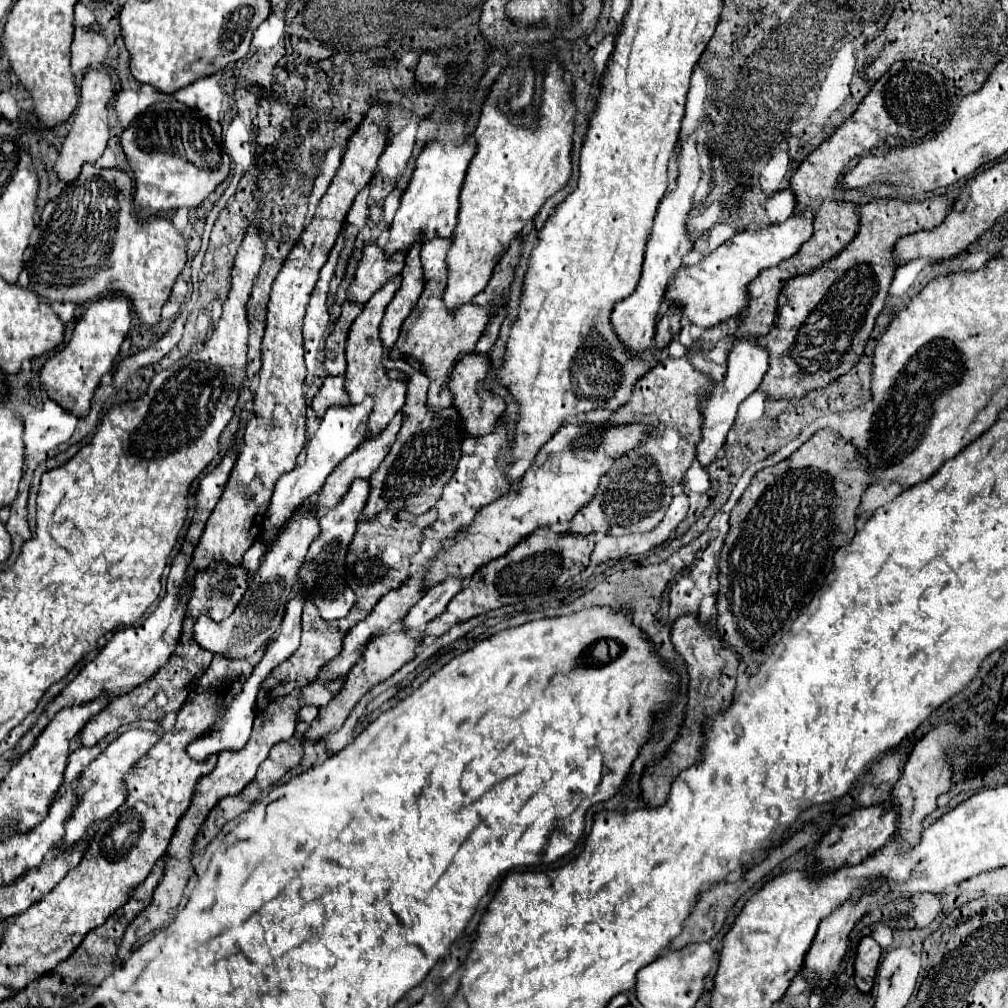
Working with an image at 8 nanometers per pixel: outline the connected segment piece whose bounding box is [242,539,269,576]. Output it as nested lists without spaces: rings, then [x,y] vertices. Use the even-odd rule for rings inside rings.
[[[257,539],[253,543],[253,546],[244,554],[242,566],[249,576],[253,576],[258,570],[261,563],[260,560],[267,553],[268,549],[260,539]]]

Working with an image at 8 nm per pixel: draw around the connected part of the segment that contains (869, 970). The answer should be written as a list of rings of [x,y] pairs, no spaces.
[[[865,936],[857,946],[857,956],[853,964],[855,968],[853,978],[861,992],[869,992],[873,988],[873,978],[875,978],[879,958],[881,958],[881,946],[871,936]]]

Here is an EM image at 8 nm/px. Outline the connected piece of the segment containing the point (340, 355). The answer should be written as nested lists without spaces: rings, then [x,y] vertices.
[[[347,302],[341,306],[341,316],[335,322],[331,336],[325,340],[325,372],[327,376],[345,374],[345,340],[353,320],[361,314],[363,306],[349,306]]]

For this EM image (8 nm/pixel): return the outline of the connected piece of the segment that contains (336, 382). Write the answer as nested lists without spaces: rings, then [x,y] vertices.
[[[335,376],[335,378],[327,378],[325,380],[325,384],[319,390],[319,394],[311,402],[311,408],[313,408],[317,418],[323,418],[327,408],[331,408],[331,406],[345,406],[349,402],[349,396],[345,394],[343,382],[345,382],[343,376]]]

